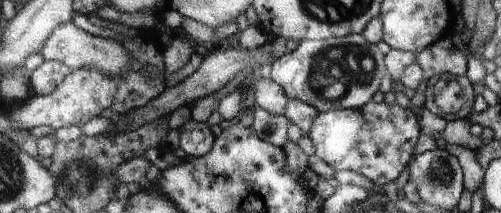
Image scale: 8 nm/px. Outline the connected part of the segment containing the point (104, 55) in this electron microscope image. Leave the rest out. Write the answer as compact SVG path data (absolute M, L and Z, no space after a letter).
M73 21L59 26L51 36L41 54L46 61L60 61L71 67L72 71L89 66L96 67L106 75L123 75L129 65L130 53L114 39L105 39L94 36L82 28L78 28Z

